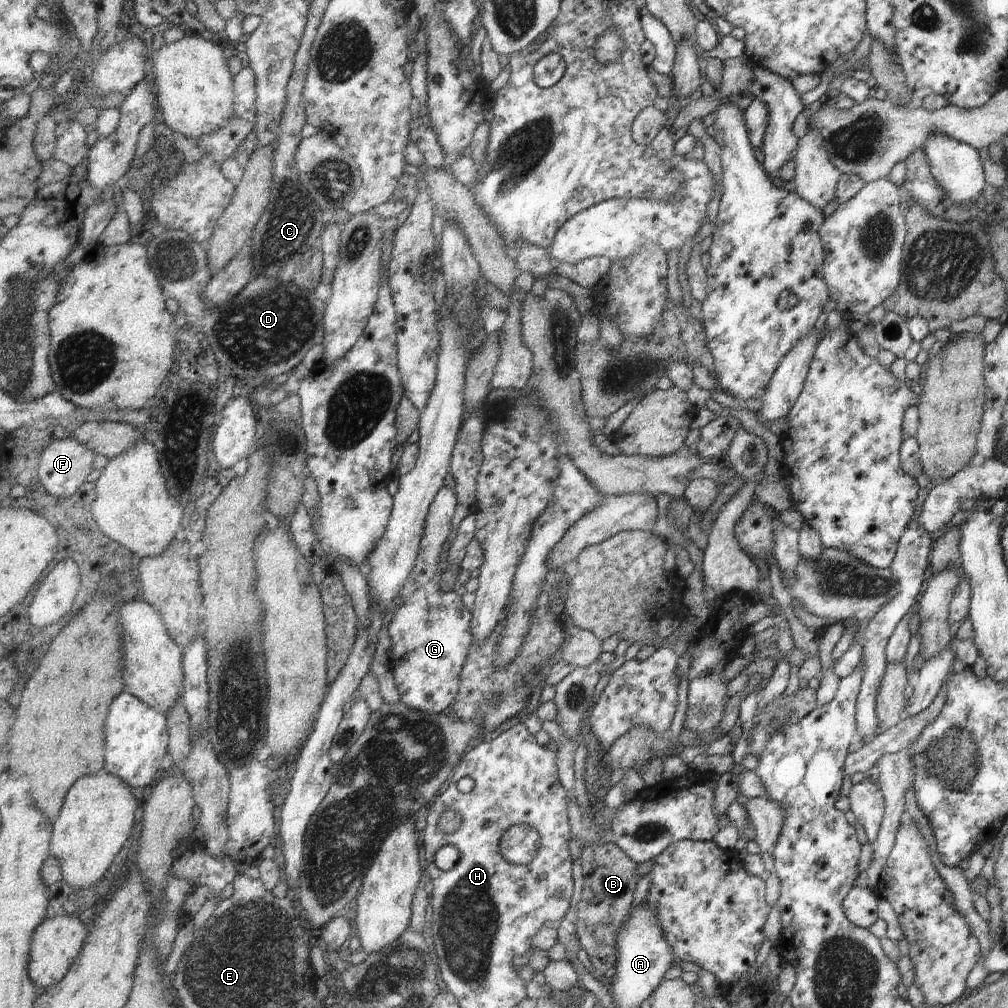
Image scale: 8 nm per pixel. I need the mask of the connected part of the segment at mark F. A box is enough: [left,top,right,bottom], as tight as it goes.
[40,436,95,498]

